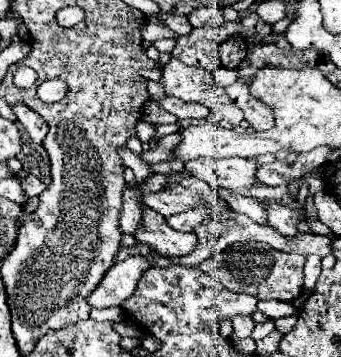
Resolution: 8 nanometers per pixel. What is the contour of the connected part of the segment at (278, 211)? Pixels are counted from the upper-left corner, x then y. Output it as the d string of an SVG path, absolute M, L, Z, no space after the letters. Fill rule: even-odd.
M267 203L267 207L271 207L269 217L267 217L269 227L273 227L283 237L295 237L299 233L299 229L297 229L299 215L295 215L287 207L279 207L279 205L273 205L273 203Z

